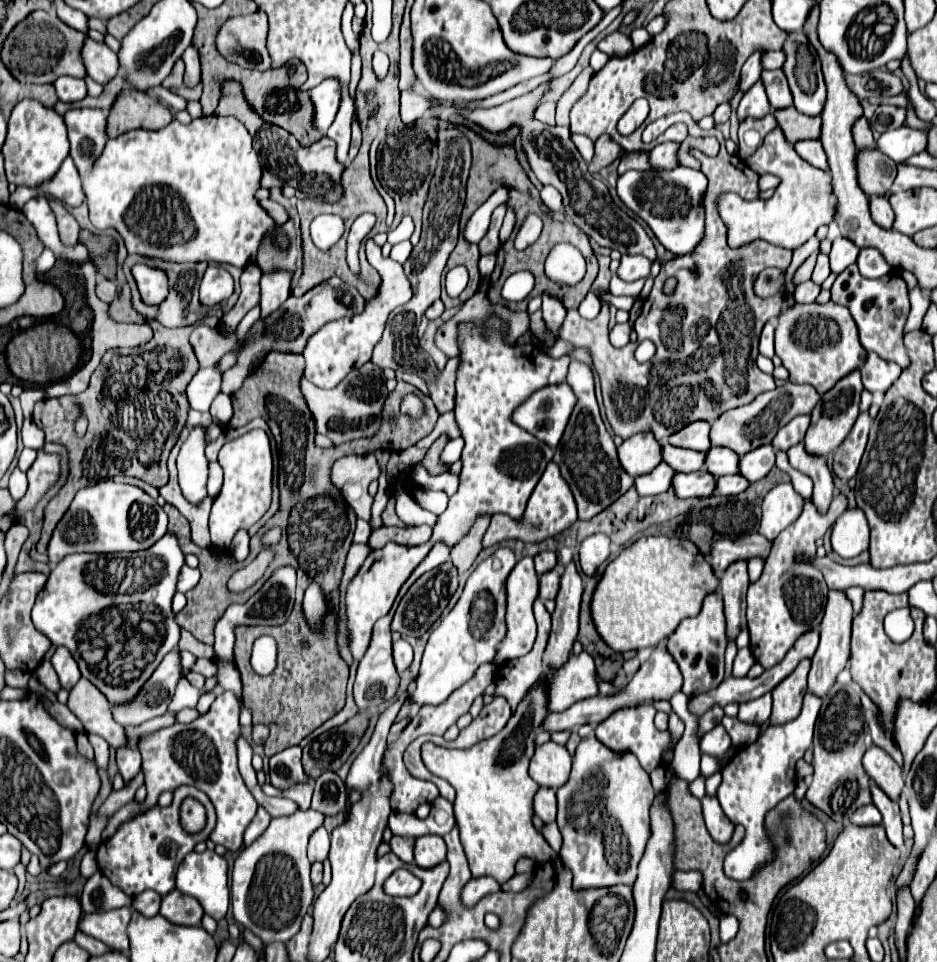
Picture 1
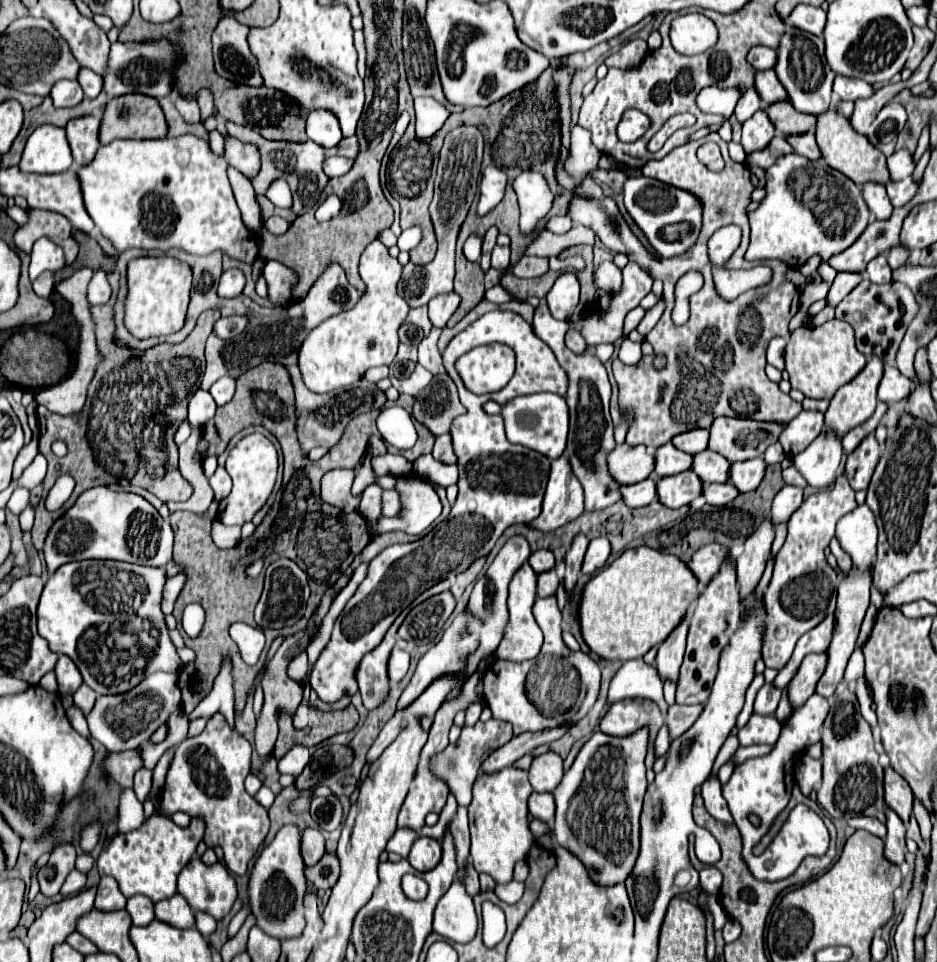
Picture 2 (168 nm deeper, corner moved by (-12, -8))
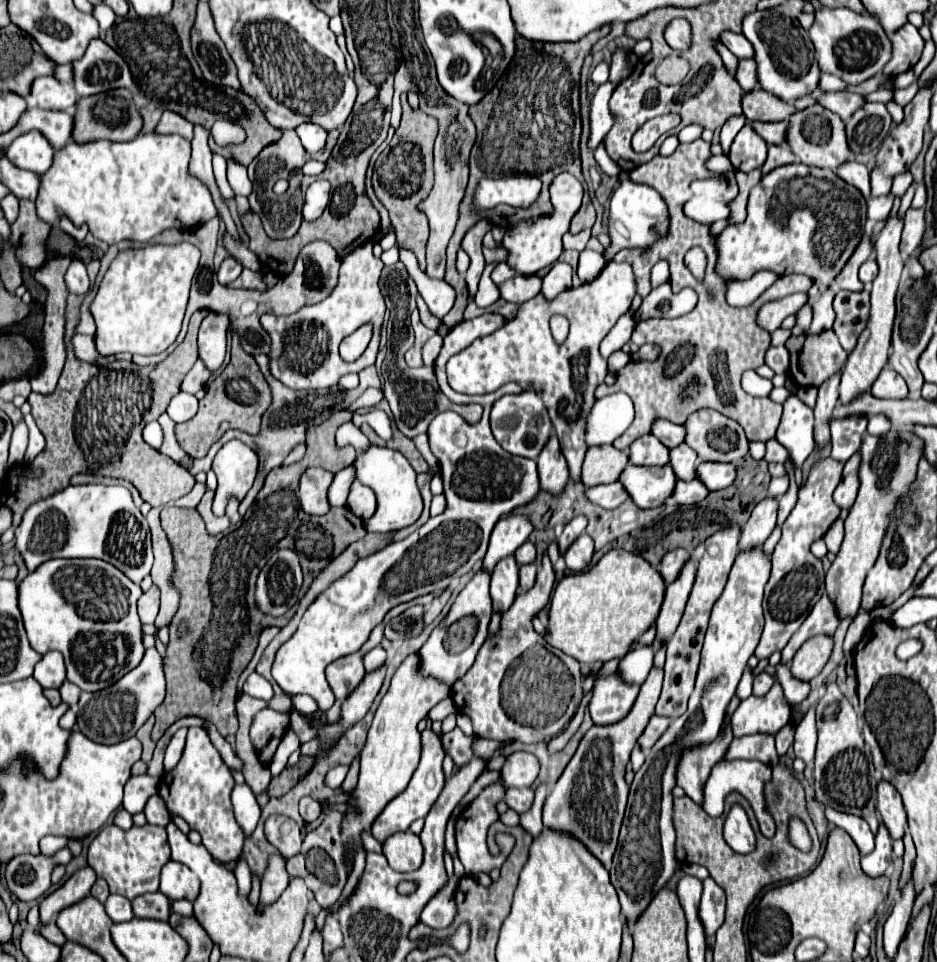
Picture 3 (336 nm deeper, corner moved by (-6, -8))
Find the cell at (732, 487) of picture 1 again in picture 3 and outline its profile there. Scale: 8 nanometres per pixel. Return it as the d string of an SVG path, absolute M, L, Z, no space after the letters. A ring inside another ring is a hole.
M678 480L678 486L674 486L674 494L672 498L678 504L698 504L702 498L706 498L706 486L702 486L700 480L690 480L690 482L682 482Z

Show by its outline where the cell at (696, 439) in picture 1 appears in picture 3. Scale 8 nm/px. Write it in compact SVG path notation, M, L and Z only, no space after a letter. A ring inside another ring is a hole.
M658 418L658 422L654 422L654 426L652 426L652 434L666 448L674 448L674 446L678 446L678 444L684 442L686 430L684 430L684 426L678 426L678 424L672 424L672 422L666 422L666 420Z

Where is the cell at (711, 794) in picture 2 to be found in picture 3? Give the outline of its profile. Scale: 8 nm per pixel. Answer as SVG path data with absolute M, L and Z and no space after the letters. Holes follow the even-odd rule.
M726 714L718 740L710 742L708 746L698 746L698 750L686 750L688 754L682 754L682 762L678 764L678 786L696 804L702 802L702 788L710 776L710 768L724 758L732 738L730 716Z

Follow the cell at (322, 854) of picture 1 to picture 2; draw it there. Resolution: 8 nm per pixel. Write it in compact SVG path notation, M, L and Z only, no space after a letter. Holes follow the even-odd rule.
M306 828L302 832L302 856L308 866L314 866L320 862L320 858L326 854L326 840L316 828Z

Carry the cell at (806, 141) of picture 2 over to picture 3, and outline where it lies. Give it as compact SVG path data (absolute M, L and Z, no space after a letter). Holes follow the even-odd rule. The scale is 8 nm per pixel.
M748 122L768 144L784 144L788 122Z

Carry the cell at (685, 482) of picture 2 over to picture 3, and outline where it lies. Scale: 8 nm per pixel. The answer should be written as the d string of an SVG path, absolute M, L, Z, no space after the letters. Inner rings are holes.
M628 464L618 478L628 490L630 500L638 508L656 508L660 506L672 492L676 484L676 476L670 464L664 466L634 466Z

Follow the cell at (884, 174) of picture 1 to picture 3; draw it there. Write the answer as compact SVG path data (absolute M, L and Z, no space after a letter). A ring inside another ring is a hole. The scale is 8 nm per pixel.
M818 104L808 106L806 110L796 110L788 118L786 146L798 156L798 160L802 164L816 166L816 168L836 170L850 156L850 148L846 144L846 134L844 134L844 122L834 112L830 112Z

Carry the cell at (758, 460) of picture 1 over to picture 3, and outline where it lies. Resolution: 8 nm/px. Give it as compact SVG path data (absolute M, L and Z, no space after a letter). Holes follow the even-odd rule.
M702 462L698 464L698 480L708 490L722 490L734 482L736 470L734 464L718 464L718 462Z

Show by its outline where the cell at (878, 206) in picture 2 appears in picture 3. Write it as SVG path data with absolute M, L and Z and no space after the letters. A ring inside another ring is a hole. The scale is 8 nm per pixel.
M850 160L850 162L844 162L842 166L838 166L838 172L836 172L842 180L846 180L848 184L856 186L866 198L870 196L870 172L864 164L856 162L856 160Z

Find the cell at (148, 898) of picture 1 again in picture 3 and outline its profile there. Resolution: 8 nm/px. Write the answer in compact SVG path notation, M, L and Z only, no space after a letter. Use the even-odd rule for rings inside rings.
M110 894L110 898L104 902L104 908L106 908L106 914L108 914L114 922L126 922L126 920L134 918L130 900L126 900L124 896Z

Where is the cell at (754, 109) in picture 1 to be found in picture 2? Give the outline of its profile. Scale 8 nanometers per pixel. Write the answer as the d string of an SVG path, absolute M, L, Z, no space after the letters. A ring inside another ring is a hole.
M760 108L748 122L744 122L742 146L746 152L762 150L768 146L772 136L774 136L774 126L772 126L768 114L764 114L764 108Z

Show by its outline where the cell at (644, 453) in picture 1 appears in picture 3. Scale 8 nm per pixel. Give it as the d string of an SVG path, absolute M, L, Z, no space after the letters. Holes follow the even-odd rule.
M612 444L590 446L582 464L582 484L586 488L598 484L610 484L618 480L618 474L626 468L628 454L616 450Z

